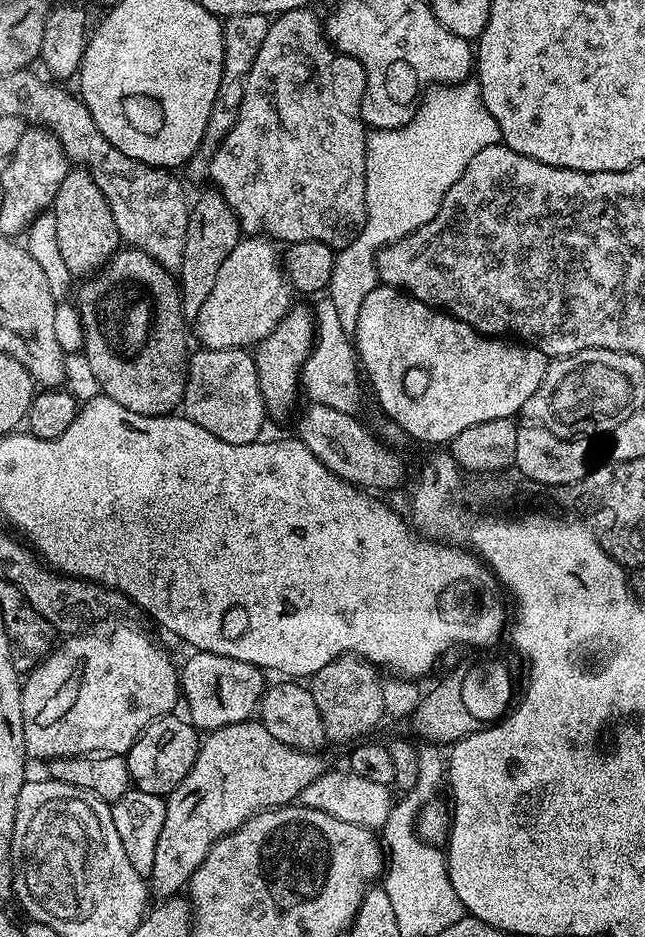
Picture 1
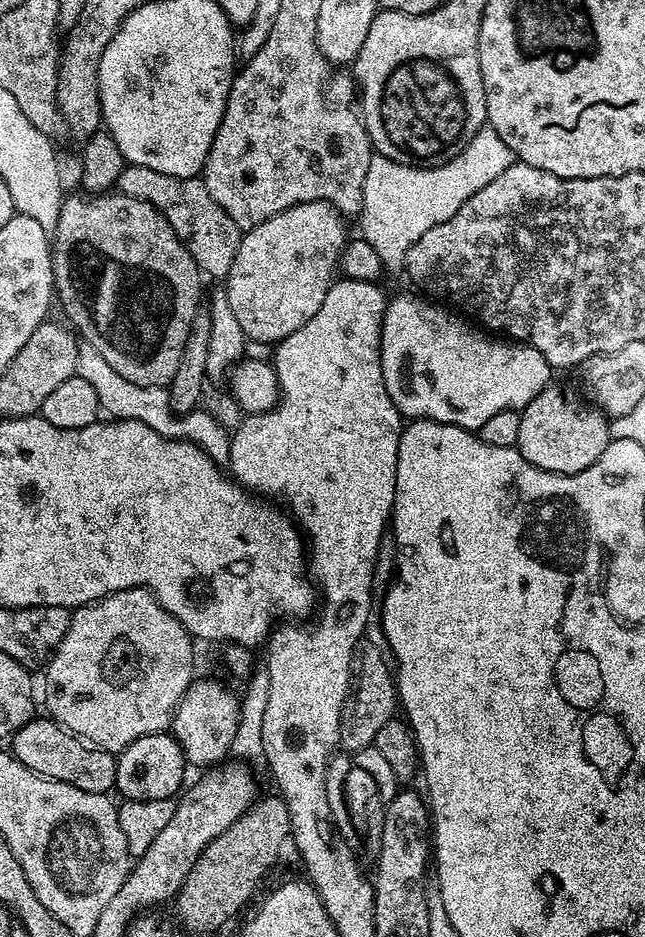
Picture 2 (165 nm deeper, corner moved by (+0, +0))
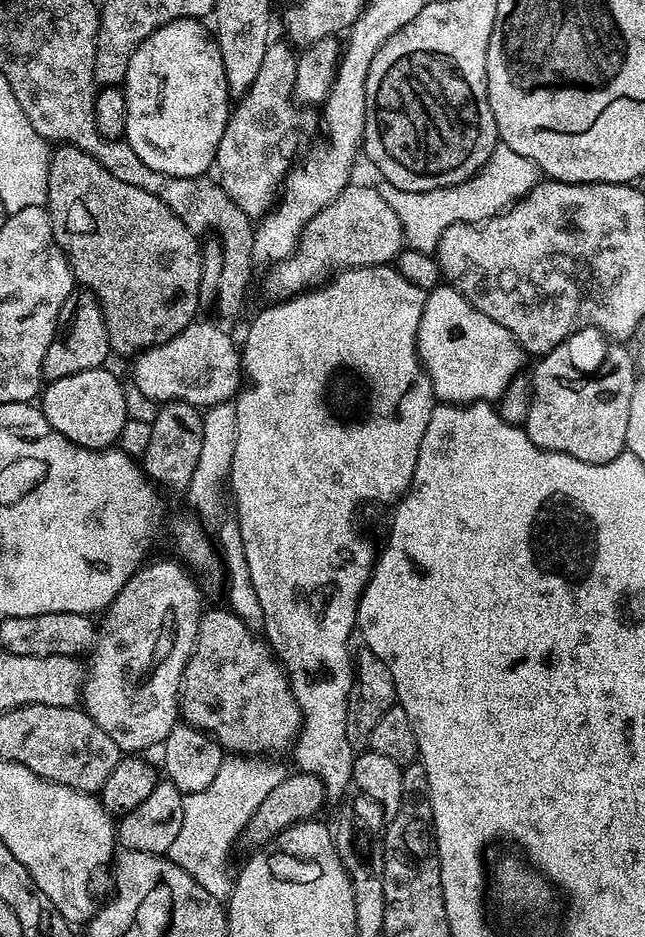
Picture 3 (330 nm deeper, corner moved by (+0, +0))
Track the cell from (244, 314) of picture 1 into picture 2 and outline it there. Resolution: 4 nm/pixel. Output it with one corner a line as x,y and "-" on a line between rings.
315,200
282,210
274,214
274,218
266,218
266,222
247,229
241,235
238,254
234,254
234,266
230,266
226,277
226,291
230,310
234,310
234,318
238,318
238,326
242,326
249,341
275,346
318,314
337,275
340,255
350,240
344,224
347,224
345,217
337,208
324,200

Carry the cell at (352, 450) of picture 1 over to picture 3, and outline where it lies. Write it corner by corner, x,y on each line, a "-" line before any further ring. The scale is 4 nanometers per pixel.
195,320
172,339
139,353
133,361
132,384
157,404
186,401
202,410
229,403
239,395
244,380
242,354
231,336
218,326

